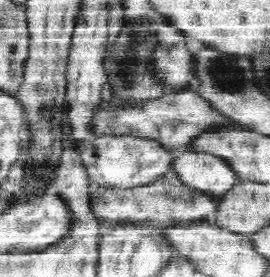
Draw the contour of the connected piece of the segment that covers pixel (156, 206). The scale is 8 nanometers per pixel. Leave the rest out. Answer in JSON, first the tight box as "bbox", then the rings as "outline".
{"bbox":[93,163,222,233],"outline":[[[173,163],[167,173],[147,185],[127,189],[96,188],[94,196],[93,212],[101,221],[101,233],[113,222],[153,222],[165,228],[205,222],[213,218],[222,199],[219,194],[189,186],[174,169]]]}

